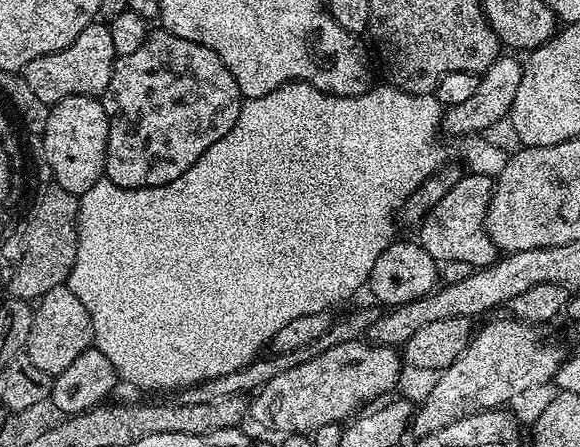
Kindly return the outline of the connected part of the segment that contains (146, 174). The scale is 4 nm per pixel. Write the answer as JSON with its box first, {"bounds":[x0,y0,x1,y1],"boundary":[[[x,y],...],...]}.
{"bounds":[101,29,245,187],"boundary":[[[162,29],[152,30],[141,49],[116,58],[113,77],[101,98],[109,121],[105,175],[122,187],[156,187],[181,177],[209,145],[233,129],[245,102],[233,73],[213,49]]]}

